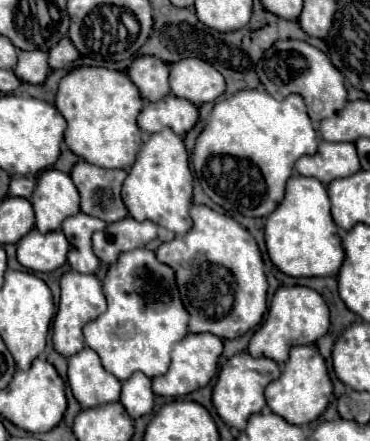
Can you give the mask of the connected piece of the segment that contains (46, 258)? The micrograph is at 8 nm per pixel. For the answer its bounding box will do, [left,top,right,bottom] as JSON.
[17,228,67,272]

